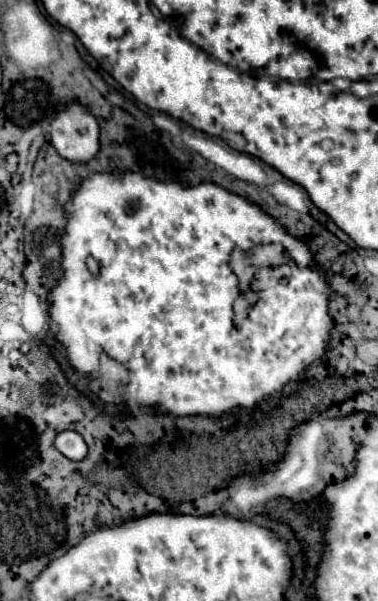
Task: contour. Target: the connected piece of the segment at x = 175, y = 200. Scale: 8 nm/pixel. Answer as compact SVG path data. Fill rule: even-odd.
M124 174L124 178L116 178L116 176L92 176L88 180L82 182L82 188L76 190L74 198L70 200L70 204L66 204L66 212L68 212L68 224L66 224L66 234L62 238L62 248L64 248L64 260L62 260L62 280L50 290L48 300L50 300L50 318L52 324L60 328L60 334L56 334L56 338L60 340L60 336L66 338L68 346L66 346L66 354L70 358L70 364L86 374L94 378L94 390L100 394L102 400L106 402L114 402L110 394L106 394L104 390L100 390L98 386L98 360L100 354L110 356L112 360L124 364L130 372L130 382L128 382L128 396L132 400L136 400L138 404L146 404L146 406L156 406L162 412L174 414L174 416L190 416L190 414L214 414L220 416L222 412L230 412L236 406L254 406L264 398L270 398L272 394L280 392L282 386L288 380L298 380L304 376L304 370L310 362L318 360L326 346L328 346L328 330L332 328L332 320L328 316L328 304L330 287L324 282L324 276L320 272L320 268L314 264L312 254L308 252L306 244L298 242L294 236L286 234L286 230L274 222L274 218L266 216L258 206L246 202L244 198L226 192L224 188L216 186L216 184L200 184L196 188L182 188L180 184L158 184L156 180L146 180L144 176L134 176L134 174ZM272 242L280 242L286 252L290 254L292 262L278 266L278 268L266 268L260 270L254 278L254 288L260 292L258 302L254 304L254 308L250 310L248 318L242 320L240 324L234 322L234 312L232 312L232 302L236 298L236 276L232 274L232 270L228 268L230 262L230 254L234 248L242 248L248 250L246 246L264 246L264 244L272 244ZM288 278L288 284L282 284L280 280Z

